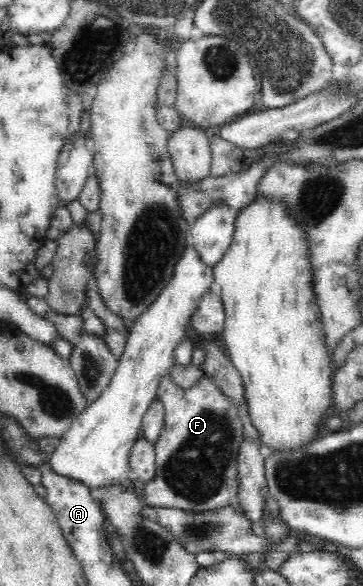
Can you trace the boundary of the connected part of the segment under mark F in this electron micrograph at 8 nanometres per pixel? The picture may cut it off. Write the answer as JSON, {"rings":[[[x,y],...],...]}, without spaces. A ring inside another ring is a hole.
{"rings":[[[203,374],[189,389],[181,389],[171,381],[169,375],[163,375],[159,382],[159,398],[164,404],[165,418],[163,431],[154,445],[157,472],[149,482],[141,488],[145,506],[155,508],[179,508],[185,511],[205,512],[232,506],[243,515],[243,507],[239,503],[237,488],[238,452],[244,442],[244,427],[239,417],[237,404],[232,398],[225,396],[209,376]]]}

